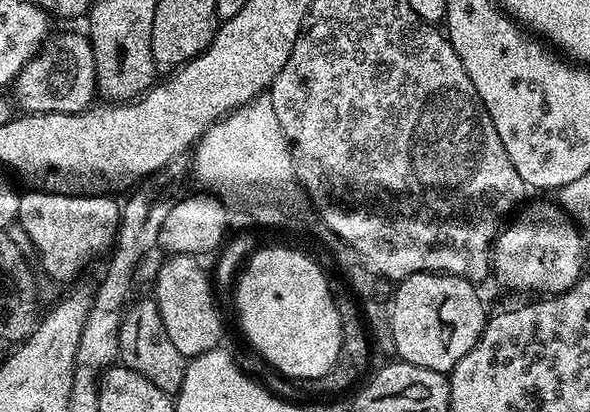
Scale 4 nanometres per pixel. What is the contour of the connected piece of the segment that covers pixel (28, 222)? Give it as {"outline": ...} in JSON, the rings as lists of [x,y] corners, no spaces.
{"outline":[[[26,190],[19,194],[16,222],[21,223],[31,246],[37,250],[41,267],[53,279],[73,279],[96,251],[108,252],[117,238],[121,208],[112,194],[64,195]]]}

